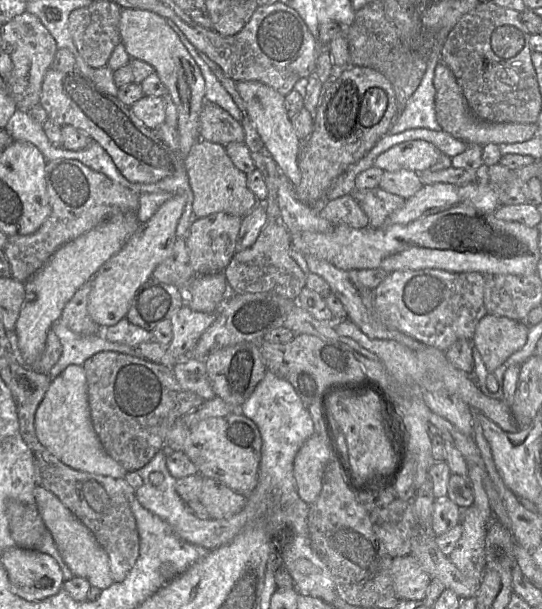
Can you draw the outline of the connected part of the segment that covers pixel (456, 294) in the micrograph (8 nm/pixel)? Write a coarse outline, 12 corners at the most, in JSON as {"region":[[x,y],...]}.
{"region":[[398,270],[385,325],[443,351],[487,314],[479,272]]}

